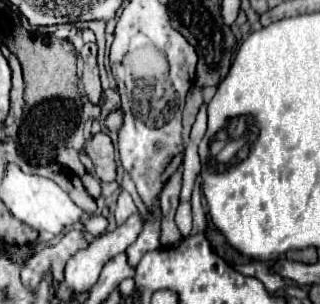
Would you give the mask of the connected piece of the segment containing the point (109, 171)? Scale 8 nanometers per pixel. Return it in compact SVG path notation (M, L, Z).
M98 132L92 136L92 142L86 144L84 152L90 156L94 170L100 180L112 182L116 180L116 162L114 162L114 146L106 132Z

